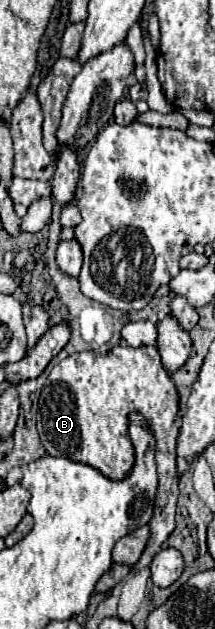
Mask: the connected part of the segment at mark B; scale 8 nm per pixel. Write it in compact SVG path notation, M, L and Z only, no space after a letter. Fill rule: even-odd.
M117 345L107 355L97 355L93 351L73 353L51 369L47 381L49 385L39 397L37 415L37 431L45 451L53 457L67 457L91 465L113 481L125 479L135 463L135 449L129 437L129 415L139 413L145 417L145 427L151 429L157 441L155 463L159 475L155 511L149 525L151 539L135 565L137 569L147 567L175 529L179 497L179 475L175 465L175 443L179 437L175 419L179 411L179 393L161 365L157 347L145 345L133 349L129 345Z

